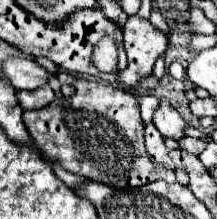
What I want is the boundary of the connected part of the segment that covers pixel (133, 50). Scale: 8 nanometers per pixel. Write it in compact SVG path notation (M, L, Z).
M130 16L124 28L124 50L128 54L128 68L118 74L120 86L138 88L140 80L152 74L154 62L168 48L168 38L148 20Z

